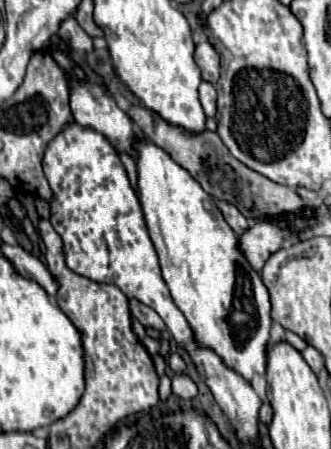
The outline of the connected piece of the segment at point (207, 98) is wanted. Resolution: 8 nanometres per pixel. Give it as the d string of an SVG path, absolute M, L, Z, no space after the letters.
M208 82L200 84L200 104L208 118L216 116L216 88Z

